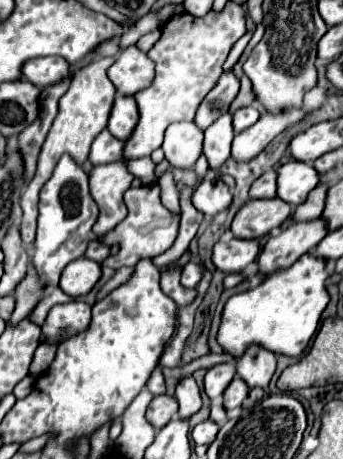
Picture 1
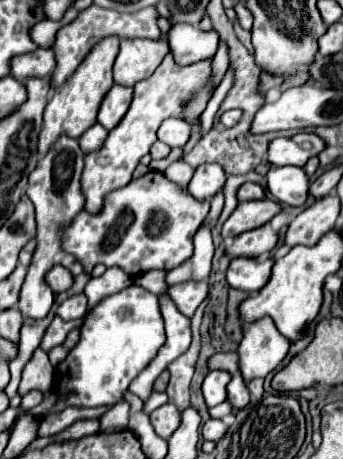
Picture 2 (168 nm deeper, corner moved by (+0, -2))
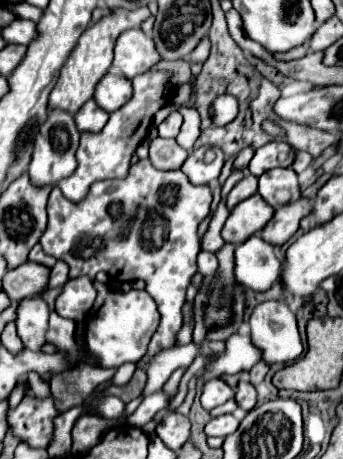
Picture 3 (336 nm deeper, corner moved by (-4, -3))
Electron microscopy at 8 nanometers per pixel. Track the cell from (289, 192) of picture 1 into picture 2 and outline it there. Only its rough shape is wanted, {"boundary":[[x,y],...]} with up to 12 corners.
{"boundary":[[272,167],[268,191],[286,205],[304,205],[304,167]]}

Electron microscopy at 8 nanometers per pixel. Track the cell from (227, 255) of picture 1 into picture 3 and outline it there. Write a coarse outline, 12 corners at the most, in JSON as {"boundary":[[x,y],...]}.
{"boundary":[[312,200],[276,208],[260,232],[266,242],[282,246],[304,216],[312,214]]}

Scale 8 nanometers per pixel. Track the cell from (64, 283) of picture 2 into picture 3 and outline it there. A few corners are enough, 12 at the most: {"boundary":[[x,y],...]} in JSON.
{"boundary":[[24,262],[4,274],[4,294],[12,302],[36,296],[50,270]]}

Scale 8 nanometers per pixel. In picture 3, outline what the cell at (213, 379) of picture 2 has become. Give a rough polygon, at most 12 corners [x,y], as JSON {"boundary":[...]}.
{"boundary":[[214,378],[202,390],[202,408],[224,404],[234,396],[224,380]]}

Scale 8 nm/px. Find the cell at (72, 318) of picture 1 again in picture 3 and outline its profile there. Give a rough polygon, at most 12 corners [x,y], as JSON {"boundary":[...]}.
{"boundary":[[90,276],[70,278],[54,310],[82,322],[96,298]]}

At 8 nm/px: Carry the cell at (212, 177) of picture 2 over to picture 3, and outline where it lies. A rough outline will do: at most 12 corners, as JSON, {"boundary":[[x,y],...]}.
{"boundary":[[196,148],[180,170],[192,184],[210,184],[220,176],[220,148]]}

